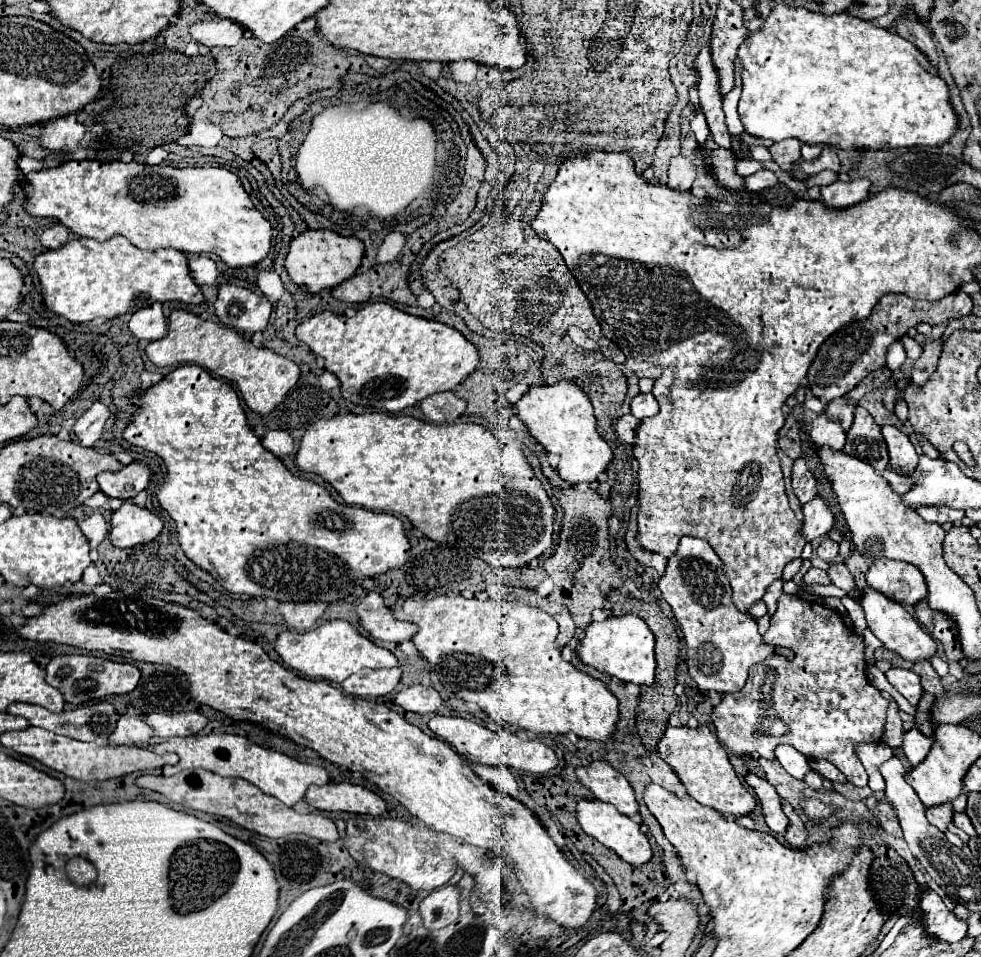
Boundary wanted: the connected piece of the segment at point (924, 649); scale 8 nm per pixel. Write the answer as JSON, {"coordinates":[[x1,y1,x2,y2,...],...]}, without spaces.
{"coordinates":[[865,588,863,598,861,598,861,606,863,606,863,612,865,612,867,626,883,642,883,646,887,650,897,652,901,658,905,658,909,662,929,660,937,654,937,642,923,630,923,626,901,604,885,598,881,592,877,592,873,588]]}

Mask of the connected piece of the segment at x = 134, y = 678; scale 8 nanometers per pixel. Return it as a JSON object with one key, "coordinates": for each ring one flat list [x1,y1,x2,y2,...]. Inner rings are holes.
{"coordinates":[[73,654,73,656,53,656,51,662,47,664,45,682,61,690,67,702,83,704,87,700,99,700,111,694,127,694,137,686,139,678,141,678,141,672,135,664,119,664,105,658]]}

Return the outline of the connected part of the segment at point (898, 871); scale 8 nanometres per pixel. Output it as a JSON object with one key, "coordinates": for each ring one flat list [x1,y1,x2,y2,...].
{"coordinates":[[877,844,873,846,873,862,871,862,871,870,869,870,869,886,873,892,873,898,877,900,879,910,883,910,889,918,893,916,911,916,913,920,923,922,925,914,919,908,921,906,921,892,923,888,917,884,913,870,909,868,907,860,901,858,893,848]]}

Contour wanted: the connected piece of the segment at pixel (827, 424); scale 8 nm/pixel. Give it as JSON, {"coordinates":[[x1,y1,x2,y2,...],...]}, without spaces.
{"coordinates":[[819,412,817,418,813,420,813,426,811,426,811,440,817,448,823,448,823,446,829,446,831,450,843,450,845,446,845,428,841,426,841,422,833,420,833,418,827,418,827,412]]}

